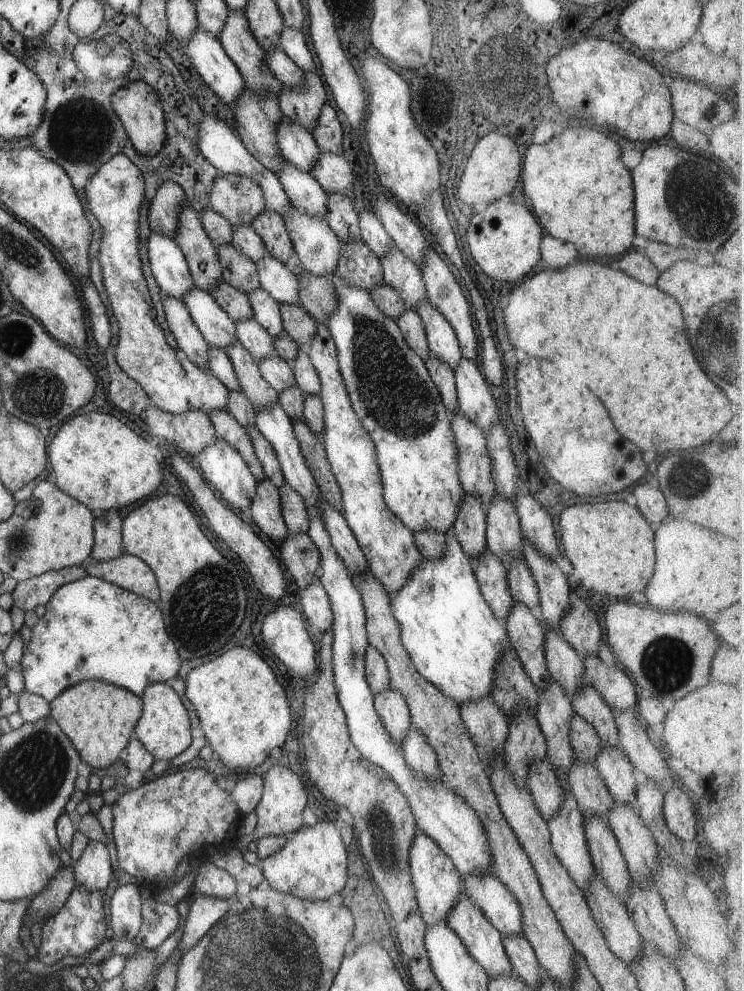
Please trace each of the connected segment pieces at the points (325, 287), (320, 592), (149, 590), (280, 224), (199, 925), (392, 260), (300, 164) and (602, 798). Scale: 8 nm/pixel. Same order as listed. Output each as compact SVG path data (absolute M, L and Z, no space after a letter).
M310 274L308 284L300 291L299 303L318 324L326 326L328 316L338 306L336 288L332 280Z
M319 575L306 590L300 592L300 606L302 606L302 614L307 624L316 626L324 634L332 628L333 614L328 594L322 588L318 578Z
M123 552L118 558L98 562L89 558L84 564L86 572L128 592L134 592L159 606L160 590L153 570L137 556Z
M265 208L260 216L254 218L251 227L262 238L268 254L272 258L280 260L282 264L287 264L295 250L288 230L286 230L286 222L283 216Z
M196 896L190 904L178 949L188 952L230 910L230 900Z
M395 246L384 254L380 262L383 282L400 294L405 306L416 310L416 304L427 298L420 268Z
M284 116L275 126L275 136L281 156L296 168L311 174L313 164L319 156L319 147L311 130Z
M574 759L574 764L567 774L567 783L568 790L572 792L584 819L598 816L606 820L615 802L610 792L606 790L595 763L578 762Z

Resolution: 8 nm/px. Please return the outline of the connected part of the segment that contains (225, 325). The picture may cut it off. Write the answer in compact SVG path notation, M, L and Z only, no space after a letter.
M194 288L182 298L196 328L209 344L210 348L226 350L236 344L236 324L209 292Z

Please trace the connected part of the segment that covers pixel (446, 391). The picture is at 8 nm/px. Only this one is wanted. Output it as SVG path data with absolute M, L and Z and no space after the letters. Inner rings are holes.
M432 354L428 356L425 364L432 382L434 382L438 392L440 392L440 400L442 400L446 412L449 412L449 414L456 412L458 410L458 398L452 368L448 364L440 362Z

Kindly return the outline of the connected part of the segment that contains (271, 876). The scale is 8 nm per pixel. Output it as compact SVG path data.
M317 822L313 828L304 824L288 838L280 852L261 860L260 868L265 878L264 884L270 888L301 899L324 901L340 892L346 884L348 852L333 822Z

